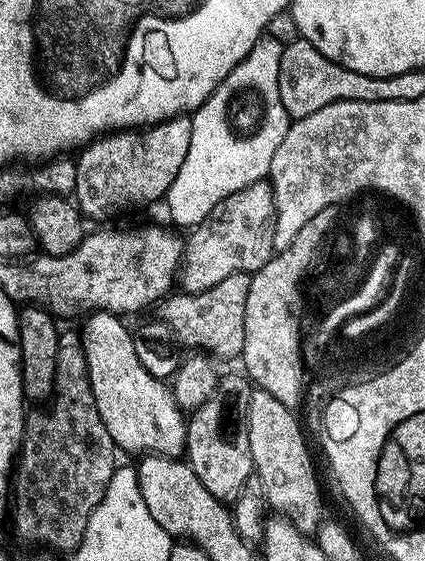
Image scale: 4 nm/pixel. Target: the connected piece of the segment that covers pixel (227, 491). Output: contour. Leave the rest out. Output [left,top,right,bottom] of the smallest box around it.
[186,374,254,503]

